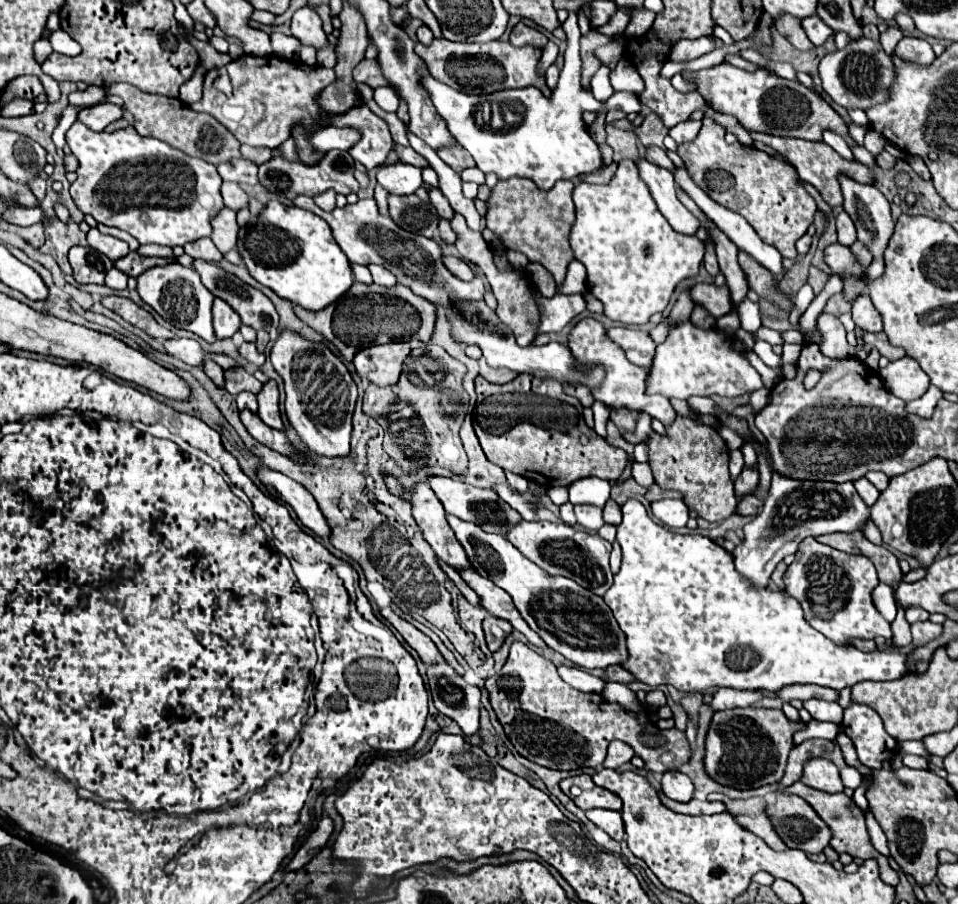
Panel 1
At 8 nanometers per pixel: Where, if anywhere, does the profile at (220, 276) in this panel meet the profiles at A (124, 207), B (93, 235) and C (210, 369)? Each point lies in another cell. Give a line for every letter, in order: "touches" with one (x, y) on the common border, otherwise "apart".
A: apart
B: apart
C: apart

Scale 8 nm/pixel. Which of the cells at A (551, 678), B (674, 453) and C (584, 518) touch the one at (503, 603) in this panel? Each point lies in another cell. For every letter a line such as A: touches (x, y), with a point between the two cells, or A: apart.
A: touches (532, 646)
B: apart
C: apart

